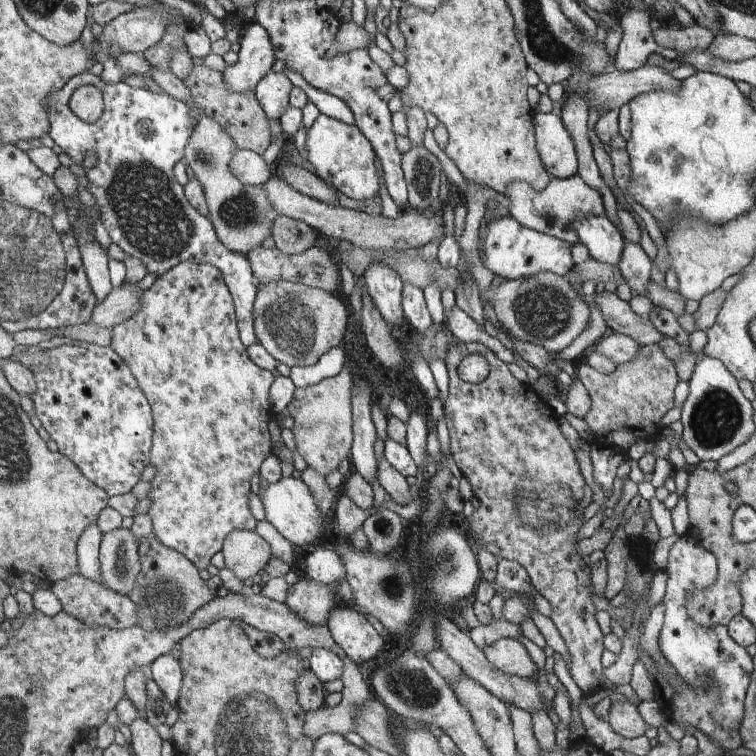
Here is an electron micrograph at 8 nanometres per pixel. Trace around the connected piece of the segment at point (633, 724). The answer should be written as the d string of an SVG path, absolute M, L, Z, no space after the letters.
M624 697L618 698L611 704L608 722L616 735L630 738L630 740L644 735L644 731L648 727L638 713L637 707Z

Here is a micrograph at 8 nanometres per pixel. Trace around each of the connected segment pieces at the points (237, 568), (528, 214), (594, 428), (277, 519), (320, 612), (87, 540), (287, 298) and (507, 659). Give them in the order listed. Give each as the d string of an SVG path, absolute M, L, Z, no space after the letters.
M233 530L225 538L221 551L225 567L247 584L250 583L250 576L258 575L270 560L269 542L256 530Z
M578 174L565 179L552 177L547 188L539 193L529 184L520 181L512 182L504 195L510 199L510 216L524 226L559 238L572 246L579 242L577 232L573 229L574 219L578 215L605 214L603 196L595 188L589 187Z
M657 343L644 345L639 355L629 363L619 364L610 374L602 374L590 365L581 365L576 378L586 387L591 398L591 409L584 420L588 423L590 434L593 434L593 444L614 447L624 454L638 440L657 440L661 436L662 417L675 406L675 388L679 383L675 364L664 354Z
M283 476L278 482L270 483L264 492L262 502L267 521L294 546L306 546L320 538L322 522L324 522L322 512L319 510L309 486L302 479Z
M301 576L300 580L293 584L289 590L289 594L286 597L284 604L294 613L298 618L301 618L304 622L307 622L312 626L326 625L329 614L332 612L333 607L338 603L338 597L336 595L336 589L339 586L338 583L334 585L323 585Z
M96 523L90 525L77 544L77 561L80 563L80 574L96 583L101 582L99 567L99 546L103 534Z
M282 279L258 282L253 315L257 343L290 368L316 365L330 349L338 347L348 326L348 310L332 293Z
M502 637L485 648L485 658L498 670L523 679L533 679L540 672L528 650L512 637Z

